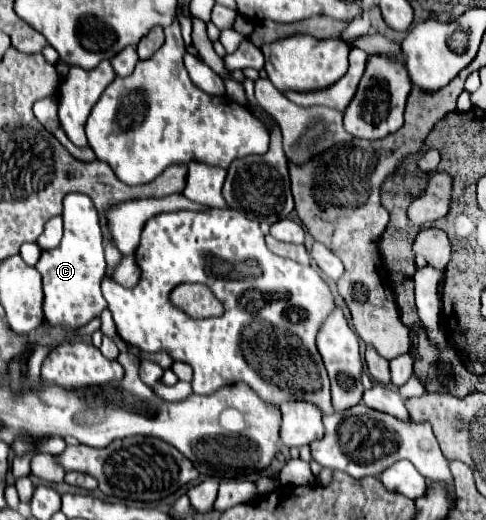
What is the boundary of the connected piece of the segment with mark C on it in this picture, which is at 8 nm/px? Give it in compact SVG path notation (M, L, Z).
M69 194L63 200L65 234L55 250L45 250L37 262L43 276L43 314L53 326L79 330L97 318L107 302L101 294L101 280L105 278L105 256L99 228L99 216L93 202L85 194Z

